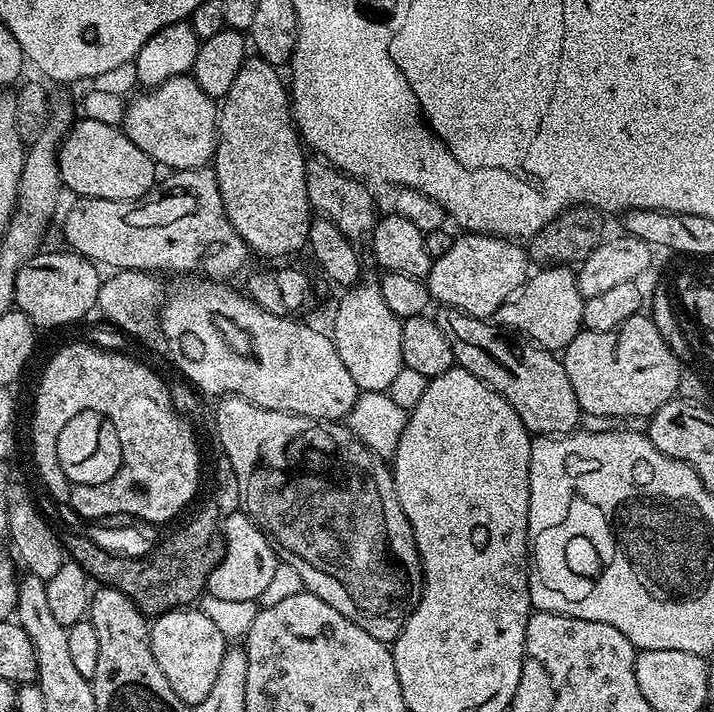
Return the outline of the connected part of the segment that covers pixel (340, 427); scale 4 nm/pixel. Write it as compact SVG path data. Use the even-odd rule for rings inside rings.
M225 396L219 401L216 408L214 421L218 438L221 439L222 450L230 458L230 466L234 466L238 478L238 490L240 491L241 509L259 524L268 539L272 541L273 548L278 550L278 556L283 563L294 566L298 574L302 574L302 582L305 589L313 592L326 606L334 606L338 614L350 618L370 638L378 638L382 643L391 645L400 637L400 631L404 629L404 621L420 601L420 591L424 589L424 571L420 565L420 555L414 542L414 534L406 514L402 510L402 502L398 502L396 483L392 481L391 467L379 456L374 455L363 442L357 438L343 423L331 420L315 420L309 416L299 416L293 412L279 412L258 406L253 400L247 400L241 396Z

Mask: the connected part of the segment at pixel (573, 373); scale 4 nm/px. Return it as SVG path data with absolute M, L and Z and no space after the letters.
M641 314L634 318L626 318L622 326L614 330L590 332L582 330L562 349L562 359L566 378L570 378L570 386L574 386L574 398L578 398L578 406L584 416L653 416L667 400L673 399L679 390L679 376L682 363L671 352L658 332L652 318Z

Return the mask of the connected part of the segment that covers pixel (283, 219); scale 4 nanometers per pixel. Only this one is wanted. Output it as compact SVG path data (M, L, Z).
M245 59L238 70L238 78L234 78L234 86L230 86L218 108L218 139L214 157L218 190L234 230L238 230L249 249L260 256L288 256L308 243L310 205L306 194L306 148L292 123L290 92L280 72L277 65L265 60Z

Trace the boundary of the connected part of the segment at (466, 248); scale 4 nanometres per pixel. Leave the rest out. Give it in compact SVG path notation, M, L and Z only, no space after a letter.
M460 234L453 239L450 250L446 250L446 254L433 259L432 269L426 278L426 283L429 297L437 305L457 308L471 316L492 318L495 317L498 306L509 303L510 297L524 283L529 272L530 261L527 251L517 241L502 236Z

